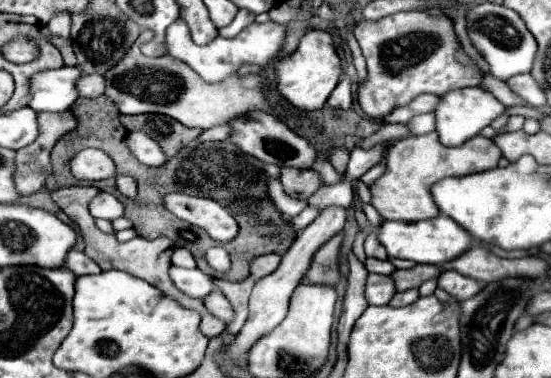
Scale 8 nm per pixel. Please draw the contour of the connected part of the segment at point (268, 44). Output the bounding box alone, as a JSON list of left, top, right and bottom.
[165,19,287,83]

